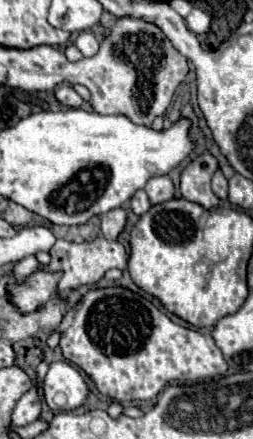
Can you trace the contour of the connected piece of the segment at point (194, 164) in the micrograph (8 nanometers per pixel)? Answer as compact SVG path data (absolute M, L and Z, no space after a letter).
M204 152L190 160L180 172L180 192L182 198L200 204L202 208L218 206L218 198L210 190L210 178L218 170L218 158Z

